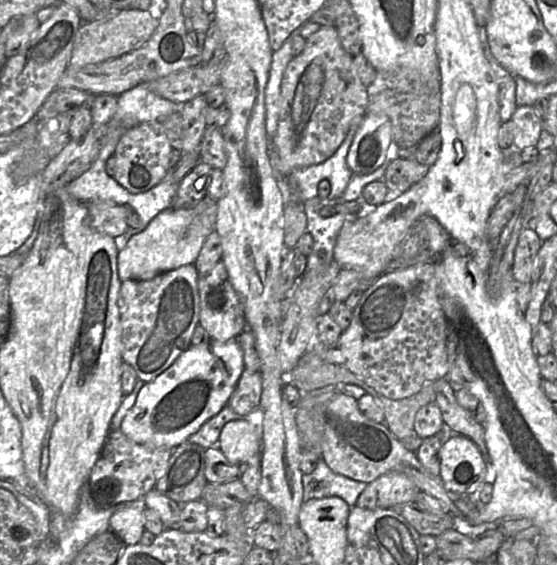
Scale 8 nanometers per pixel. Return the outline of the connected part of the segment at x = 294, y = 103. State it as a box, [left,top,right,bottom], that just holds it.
[272,25,368,174]

